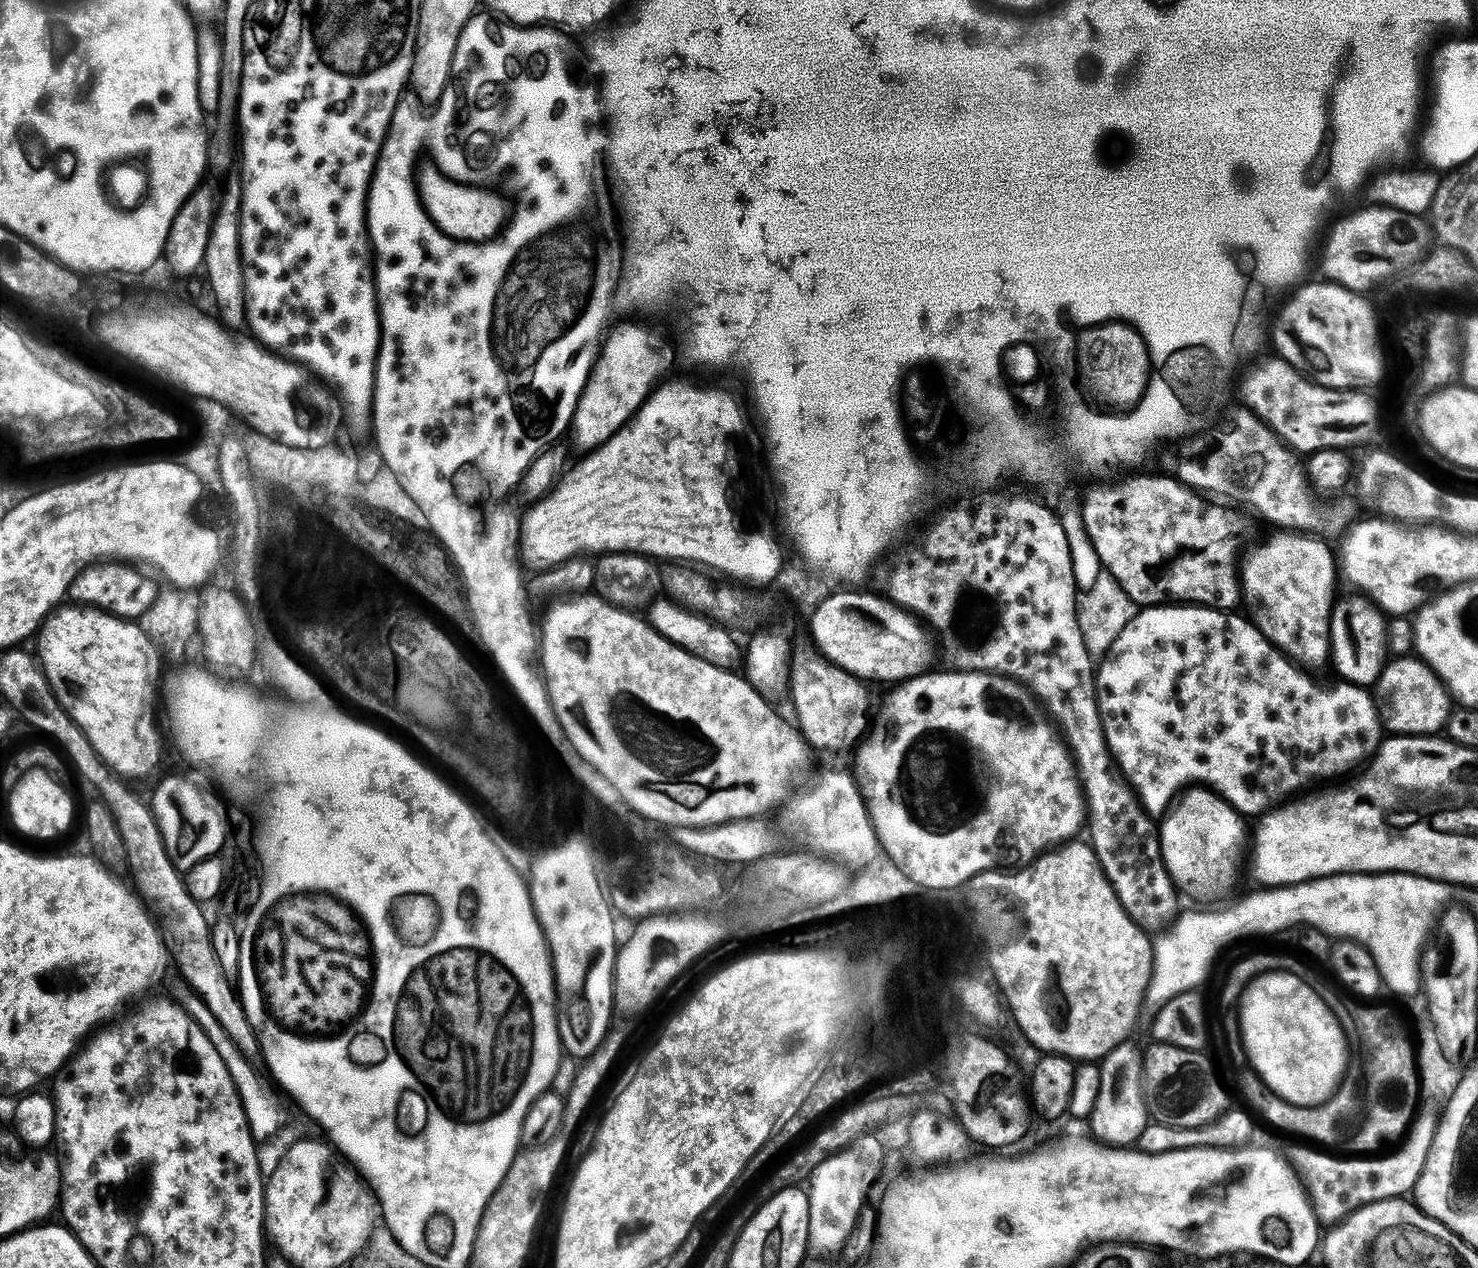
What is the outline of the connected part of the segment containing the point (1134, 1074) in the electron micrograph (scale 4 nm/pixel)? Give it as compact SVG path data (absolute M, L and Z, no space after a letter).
M1132 1042L1121 1044L1109 1056L1105 1056L1100 1064L1102 1086L1098 1090L1098 1102L1094 1106L1090 1117L1090 1125L1092 1124L1091 1135L1100 1143L1114 1148L1131 1149L1133 1146L1139 1145L1142 1134L1150 1123L1148 1107L1144 1101L1144 1061L1141 1049L1136 1049L1134 1044Z

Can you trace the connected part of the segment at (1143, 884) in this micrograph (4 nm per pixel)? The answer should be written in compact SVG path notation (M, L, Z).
M1147 812L1143 816L1096 816L1096 829L1090 832L1090 843L1128 917L1146 933L1163 933L1177 919L1181 908L1176 897L1177 885L1160 852L1157 821Z

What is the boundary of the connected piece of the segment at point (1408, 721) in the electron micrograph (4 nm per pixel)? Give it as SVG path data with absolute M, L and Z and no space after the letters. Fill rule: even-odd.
M1396 658L1381 672L1374 685L1376 707L1380 709L1383 727L1398 736L1431 736L1443 733L1448 727L1448 718L1454 711L1454 700L1443 680L1419 658Z

